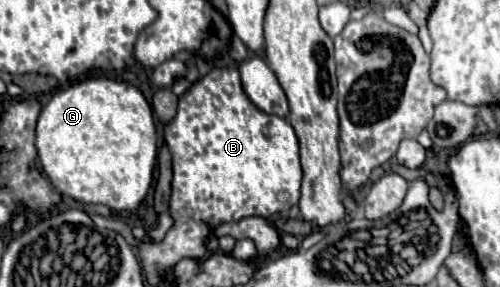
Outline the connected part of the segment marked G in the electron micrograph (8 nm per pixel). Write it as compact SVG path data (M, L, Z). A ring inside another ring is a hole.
M89 77L54 93L39 113L35 147L43 173L47 175L51 185L61 195L67 195L79 203L99 203L107 205L111 211L136 213L147 191L151 189L157 159L153 113L141 91L123 80Z

